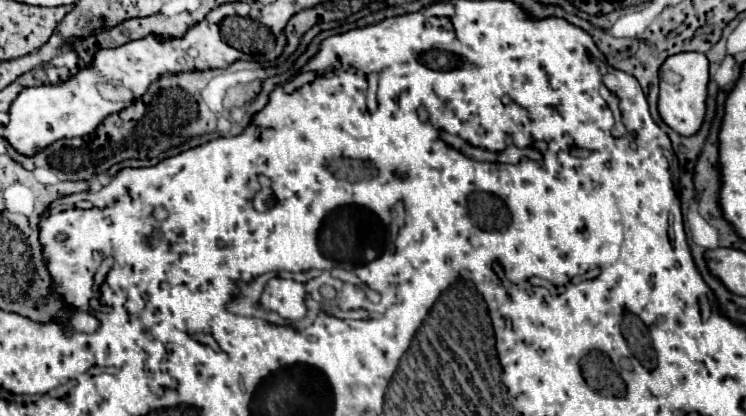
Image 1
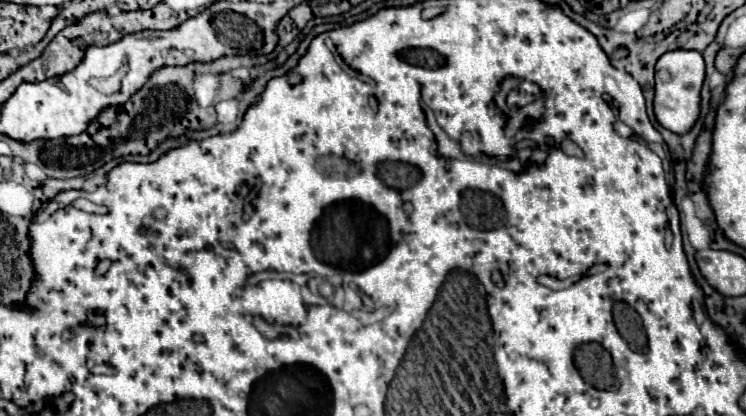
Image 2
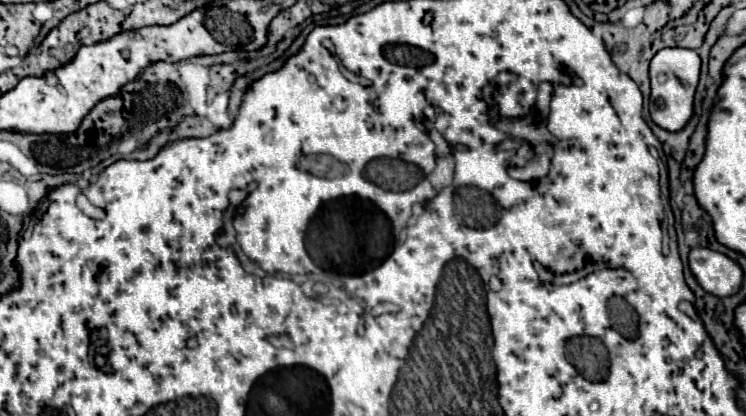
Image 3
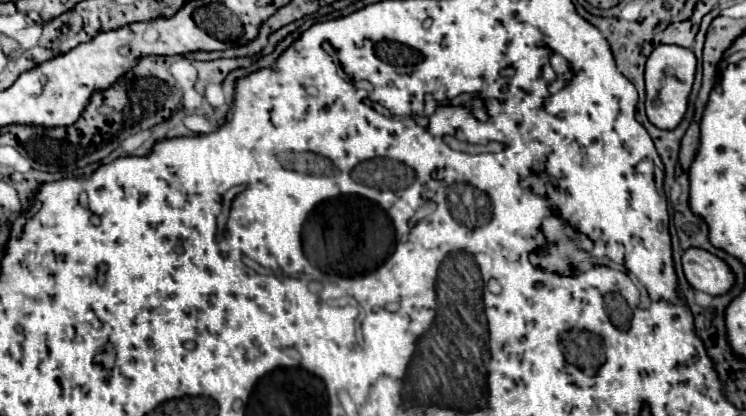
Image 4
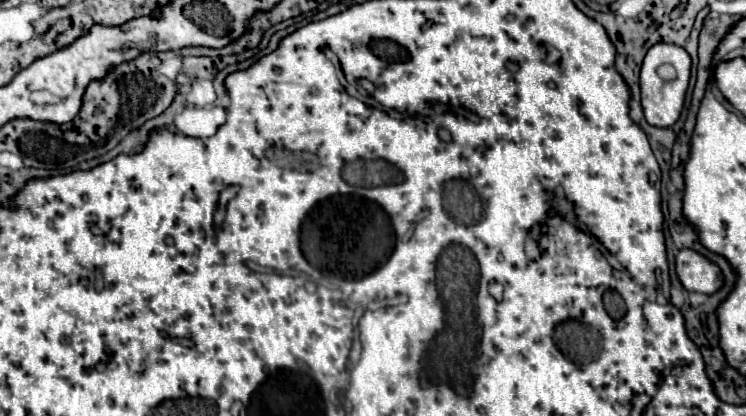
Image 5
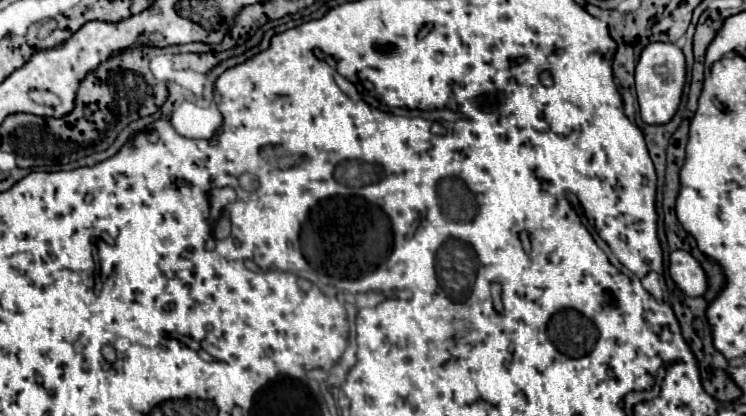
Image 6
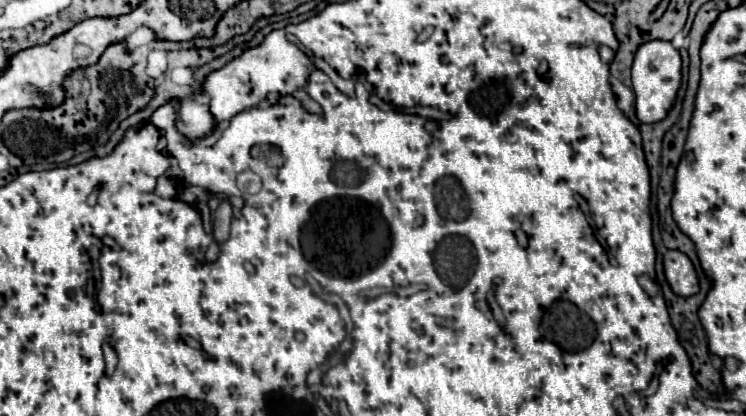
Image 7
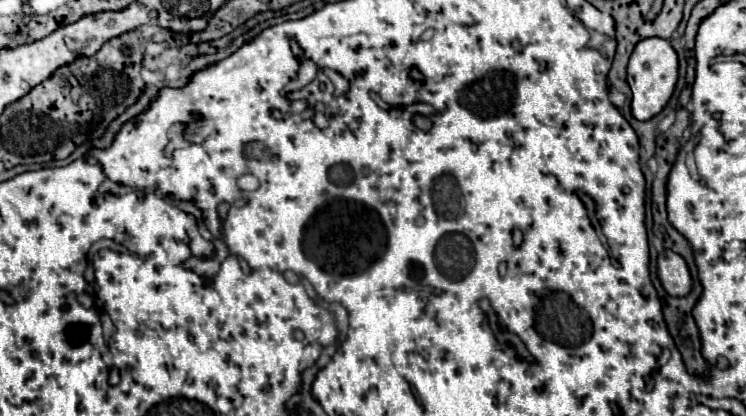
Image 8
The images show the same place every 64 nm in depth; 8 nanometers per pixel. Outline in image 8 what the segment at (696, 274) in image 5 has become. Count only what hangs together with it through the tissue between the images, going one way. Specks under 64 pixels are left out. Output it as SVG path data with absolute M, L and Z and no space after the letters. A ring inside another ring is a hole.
M664 250L658 256L658 276L670 296L688 296L688 292L692 290L692 276L688 264L680 254L672 250Z

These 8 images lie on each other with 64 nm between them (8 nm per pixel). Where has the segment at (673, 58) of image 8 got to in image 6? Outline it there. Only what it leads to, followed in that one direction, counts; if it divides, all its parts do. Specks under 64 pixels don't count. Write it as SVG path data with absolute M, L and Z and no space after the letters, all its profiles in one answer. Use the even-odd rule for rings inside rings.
M652 42L644 48L638 66L636 66L636 92L640 102L640 116L646 124L666 124L674 118L682 90L686 84L686 58L676 44L666 42ZM660 68L668 68L668 74L660 74Z

